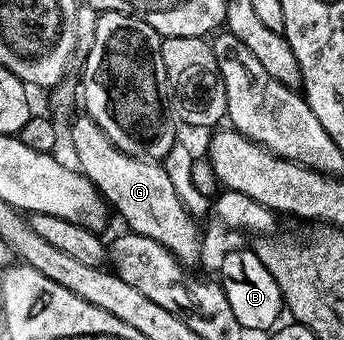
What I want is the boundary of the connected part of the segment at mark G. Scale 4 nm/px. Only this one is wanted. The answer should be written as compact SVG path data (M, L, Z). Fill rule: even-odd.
M80 114L72 124L72 152L76 155L75 163L79 171L83 172L85 178L100 191L100 195L115 211L116 208L120 211L121 218L128 223L125 224L127 231L137 232L146 238L154 238L154 242L166 246L170 254L177 256L185 266L193 266L192 264L199 262L200 251L204 248L203 242L200 241L200 228L196 225L195 218L188 213L188 208L184 205L184 200L180 197L171 174L163 168L165 165L161 161L143 160L126 154L106 136L98 126L98 122L94 122L94 118L86 114Z

